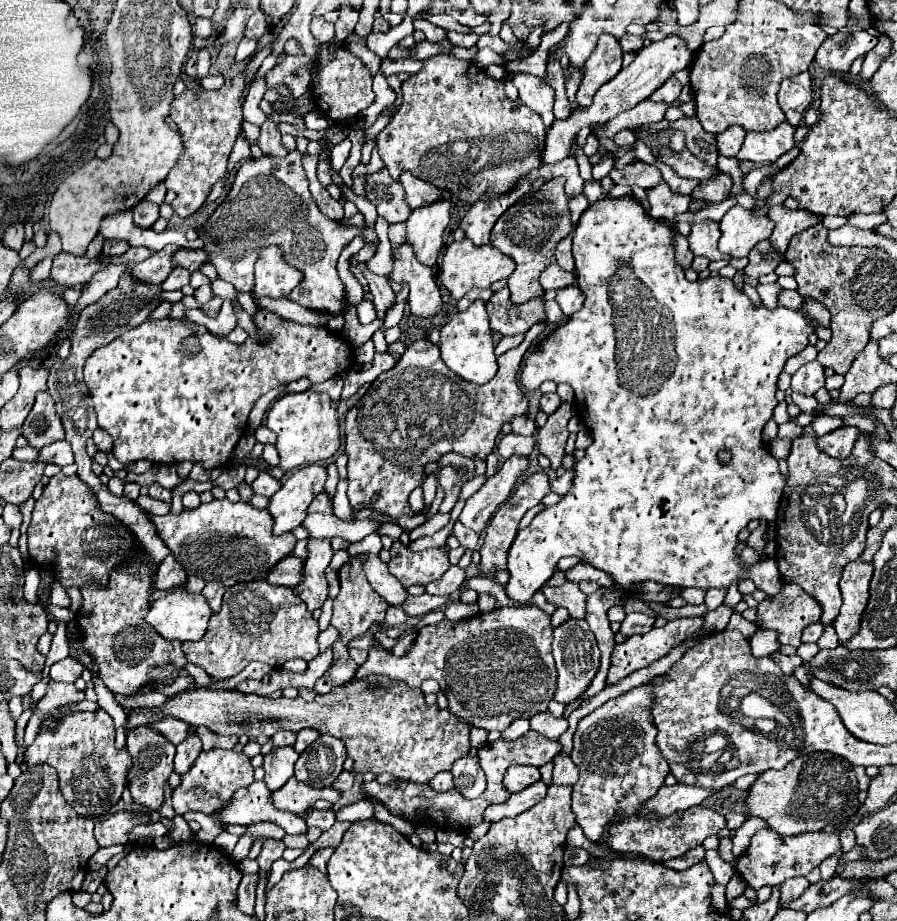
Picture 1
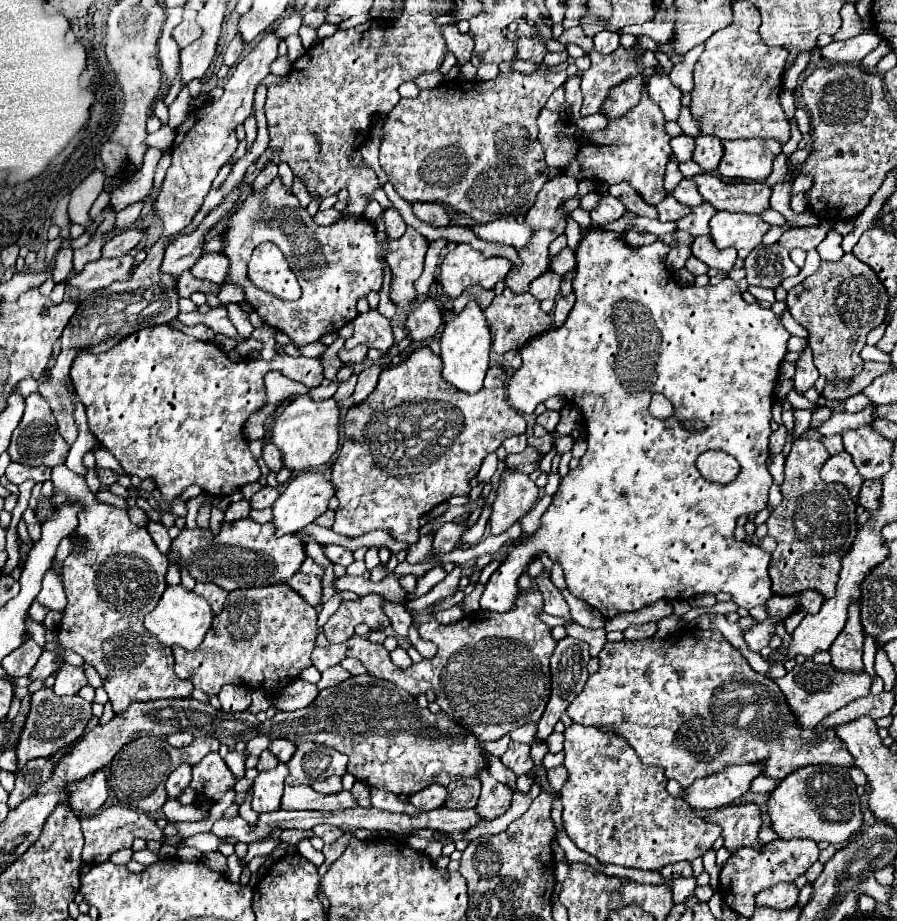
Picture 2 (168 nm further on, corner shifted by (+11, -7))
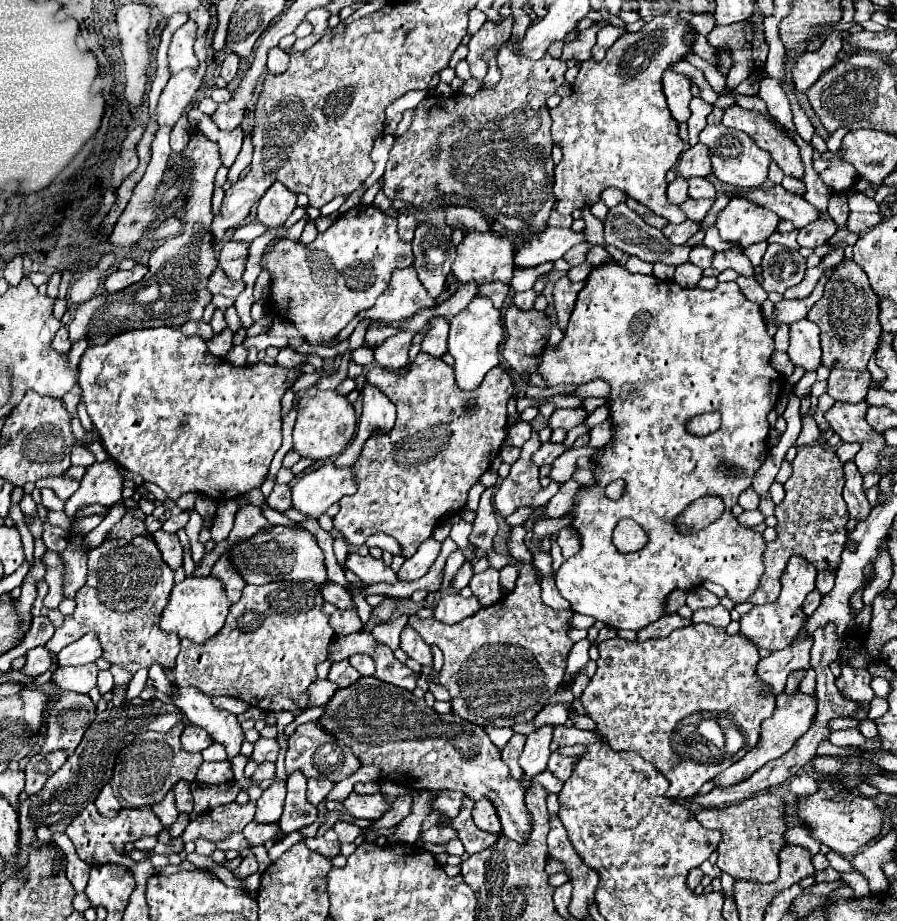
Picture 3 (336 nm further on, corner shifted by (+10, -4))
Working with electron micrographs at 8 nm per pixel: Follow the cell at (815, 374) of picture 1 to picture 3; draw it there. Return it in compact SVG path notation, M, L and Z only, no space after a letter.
M803 318L791 324L787 354L795 366L803 366L807 372L821 364L819 328L811 320Z

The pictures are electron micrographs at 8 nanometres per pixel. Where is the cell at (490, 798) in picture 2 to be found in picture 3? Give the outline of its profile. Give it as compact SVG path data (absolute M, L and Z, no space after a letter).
M481 798L479 802L475 802L475 806L473 806L473 822L481 830L495 832L495 834L501 832L501 824L499 824L497 812L493 810L493 804L487 798Z

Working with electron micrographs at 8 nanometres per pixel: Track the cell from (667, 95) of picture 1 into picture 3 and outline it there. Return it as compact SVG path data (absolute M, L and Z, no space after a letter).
M667 70L663 74L663 92L667 96L669 110L677 122L687 122L691 116L689 102L693 98L691 94L691 80L685 74L677 74L673 70Z

